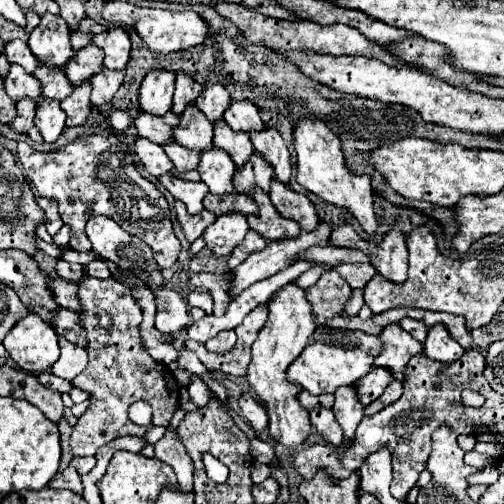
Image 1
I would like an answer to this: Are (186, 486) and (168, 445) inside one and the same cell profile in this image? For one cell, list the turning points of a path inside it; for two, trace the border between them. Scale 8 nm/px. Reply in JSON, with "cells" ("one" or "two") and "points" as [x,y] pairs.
{"cells":"one","points":[[178,464]]}

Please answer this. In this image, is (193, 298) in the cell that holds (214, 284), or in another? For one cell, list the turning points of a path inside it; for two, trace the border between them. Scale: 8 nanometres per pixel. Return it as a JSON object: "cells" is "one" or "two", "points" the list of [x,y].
{"cells":"two","points":[[197,289],[210,293],[210,295],[212,295],[212,297],[214,298],[213,314]]}

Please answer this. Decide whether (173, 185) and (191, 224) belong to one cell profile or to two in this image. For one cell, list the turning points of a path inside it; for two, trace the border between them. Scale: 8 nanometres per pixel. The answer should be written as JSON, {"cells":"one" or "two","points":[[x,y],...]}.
{"cells":"two","points":[[175,202],[182,202],[186,206],[186,209],[188,209],[188,213],[190,215],[200,214],[200,211],[203,211],[205,208]]}

